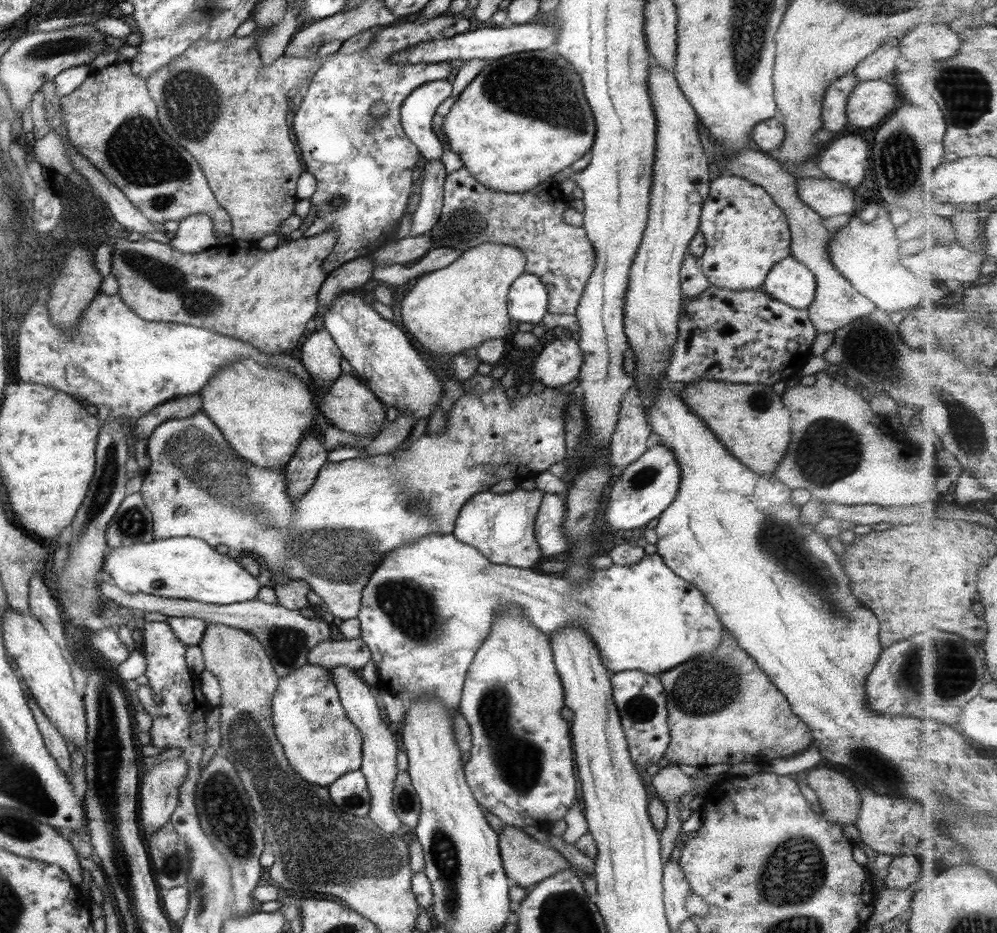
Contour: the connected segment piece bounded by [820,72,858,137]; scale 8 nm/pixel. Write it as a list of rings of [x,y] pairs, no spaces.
[[[854,72],[838,78],[824,94],[820,134],[824,137],[830,132],[838,132],[848,124],[846,108],[850,93],[854,91],[858,80]]]

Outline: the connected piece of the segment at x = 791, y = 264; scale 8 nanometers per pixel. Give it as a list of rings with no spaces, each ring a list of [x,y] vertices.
[[[790,254],[772,265],[762,290],[781,303],[807,310],[815,299],[816,285],[814,273]]]

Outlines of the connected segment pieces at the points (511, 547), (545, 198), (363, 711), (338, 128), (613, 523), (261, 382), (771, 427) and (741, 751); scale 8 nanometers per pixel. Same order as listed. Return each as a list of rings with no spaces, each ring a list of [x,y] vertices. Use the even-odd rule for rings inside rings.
[[[519,484],[507,493],[477,492],[460,509],[451,532],[460,542],[476,548],[492,564],[531,569],[545,560],[534,536],[536,513],[543,492],[533,484]]]
[[[464,167],[454,169],[446,177],[443,208],[439,221],[432,226],[428,235],[432,247],[468,250],[484,242],[518,247],[526,257],[525,272],[536,275],[546,287],[549,296],[548,313],[575,315],[586,281],[595,265],[595,250],[583,226],[564,222],[562,215],[568,209],[566,197],[560,193],[558,183],[548,178],[528,192],[508,194],[500,190],[490,190],[480,184]]]
[[[337,666],[331,671],[331,678],[334,678],[333,684],[339,692],[339,698],[342,706],[345,708],[350,720],[358,727],[363,734],[363,757],[360,772],[364,774],[367,780],[367,789],[371,798],[370,810],[367,816],[382,831],[398,835],[398,837],[409,837],[408,830],[400,822],[400,818],[396,814],[393,807],[394,796],[394,779],[397,772],[397,752],[394,734],[388,729],[388,722],[384,718],[384,714],[380,712],[376,696],[370,692],[371,686],[365,683],[359,672],[348,668],[347,666]]]
[[[444,14],[422,24],[417,24],[410,18],[379,28],[373,38],[374,43],[365,50],[350,55],[331,54],[323,62],[322,67],[315,71],[302,104],[298,106],[292,120],[292,130],[302,154],[302,163],[306,164],[306,170],[317,180],[317,189],[309,198],[315,211],[307,225],[303,227],[303,236],[308,238],[334,229],[340,238],[335,249],[322,263],[325,272],[332,272],[351,260],[371,256],[382,245],[396,238],[401,218],[407,212],[408,197],[413,184],[412,170],[418,162],[420,153],[403,130],[400,108],[416,88],[428,82],[446,80],[453,69],[449,61],[418,65],[389,62],[389,54],[440,38],[443,30],[453,26],[457,17],[458,15]],[[378,100],[384,100],[388,104],[386,118],[382,120],[376,120],[370,115],[370,106]]]
[[[666,445],[652,446],[636,462],[627,466],[619,479],[612,484],[604,518],[610,527],[625,532],[645,526],[674,502],[679,495],[680,483],[681,468],[675,452]]]
[[[241,358],[220,366],[201,388],[201,410],[222,430],[236,453],[259,467],[284,467],[298,448],[301,436],[314,426],[326,450],[362,447],[366,438],[336,428],[313,406],[313,396],[300,377],[288,371],[259,365]]]
[[[698,379],[685,384],[679,398],[743,465],[761,475],[773,472],[791,439],[791,414],[772,385]]]
[[[726,632],[722,642],[712,656],[706,654],[658,676],[666,694],[671,736],[662,757],[672,765],[700,768],[740,762],[755,762],[765,767],[775,758],[802,753],[814,741],[808,725],[792,712],[787,698],[774,687],[757,662],[738,648],[735,636]]]

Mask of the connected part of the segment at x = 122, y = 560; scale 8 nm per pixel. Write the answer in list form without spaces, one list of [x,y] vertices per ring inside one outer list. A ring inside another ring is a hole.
[[[194,537],[154,539],[148,542],[135,542],[132,546],[124,546],[124,548],[114,548],[110,554],[106,554],[101,570],[110,575],[114,585],[120,590],[130,594],[141,592],[164,598],[197,600],[204,604],[225,605],[254,600],[262,588],[256,578],[242,568],[238,559],[230,559],[227,555],[219,554],[214,547],[208,546],[207,542]]]

